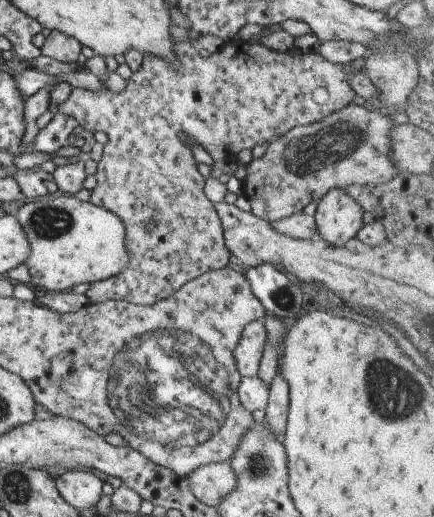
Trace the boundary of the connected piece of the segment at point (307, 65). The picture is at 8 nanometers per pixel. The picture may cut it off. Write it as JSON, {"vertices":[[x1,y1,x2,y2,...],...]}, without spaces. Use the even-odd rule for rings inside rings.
{"vertices":[[229,40,220,49,213,53,209,53,206,58,201,58,197,53,198,48,189,43,174,42,174,51,176,52,176,64,170,65,166,60,154,57,153,55,144,55,142,58,141,66,139,70,132,71,131,76,126,80,126,87,120,93,112,93,109,89,101,87,99,90,90,91,82,88,72,88,69,96,63,101,60,107,58,107,58,114,65,114,73,117,79,127,94,133,98,130,104,132,107,137,107,142,102,148,101,159,96,162,96,171,94,177,97,184,95,188,90,190,91,196,89,202,95,206,106,208,119,217,119,220,123,222,124,231,126,232,126,240,124,245,126,246,128,255,128,265,117,275,109,277,102,281,95,281,88,285,88,289,83,293,88,298,89,303,102,303,108,300,120,301,124,300,134,305,150,305,160,300,166,299,174,292,177,292,183,284,201,276,203,273,210,271,211,269,222,269,228,263,230,252,224,245,224,238,222,237,222,226,220,225,219,217,214,210,214,203,212,203,203,193,203,177,197,171,197,163,193,159,189,148,179,141,179,132,185,134,185,136,191,137,194,141,201,145,202,148,211,154,215,152,221,152,223,148,223,142,233,142,233,132,237,134,237,148,241,148,241,142,239,142,239,136,243,136,243,148,253,148,257,144,263,144,264,142,269,144,273,138,277,138,289,132,293,127,303,126,306,124,319,122,322,118,325,118,328,114,338,111,345,105,351,104,351,100,355,98,355,92,349,87,349,78,357,71,362,70,364,65,364,58,354,59,348,63,332,63,321,57,316,50,310,50,305,53,299,52,297,48,293,47,291,52,277,52,263,45,250,44,246,46,239,40]]}

